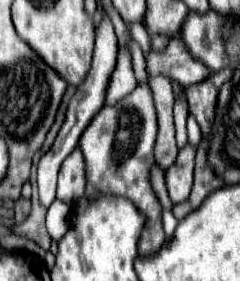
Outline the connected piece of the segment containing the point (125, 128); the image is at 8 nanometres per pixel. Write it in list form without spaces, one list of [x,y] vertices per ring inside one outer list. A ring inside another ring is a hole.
[[[138,84],[128,96],[118,100],[118,104],[104,106],[94,116],[94,120],[80,138],[80,150],[86,158],[86,178],[88,178],[86,194],[92,196],[98,190],[108,194],[120,194],[134,200],[138,208],[142,208],[142,212],[146,214],[148,226],[142,232],[140,254],[154,252],[154,248],[158,248],[158,244],[162,244],[162,240],[166,238],[160,220],[160,204],[150,188],[150,178],[148,178],[148,170],[154,164],[154,154],[152,154],[154,140],[156,140],[156,108],[148,84]]]

